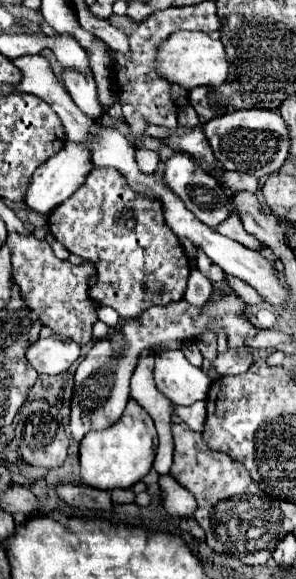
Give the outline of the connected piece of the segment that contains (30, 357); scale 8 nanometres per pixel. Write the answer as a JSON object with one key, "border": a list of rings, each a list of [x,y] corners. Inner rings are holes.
{"border":[[[53,335],[29,345],[25,357],[37,369],[37,373],[59,375],[79,359],[79,345],[67,341],[65,337]]]}

